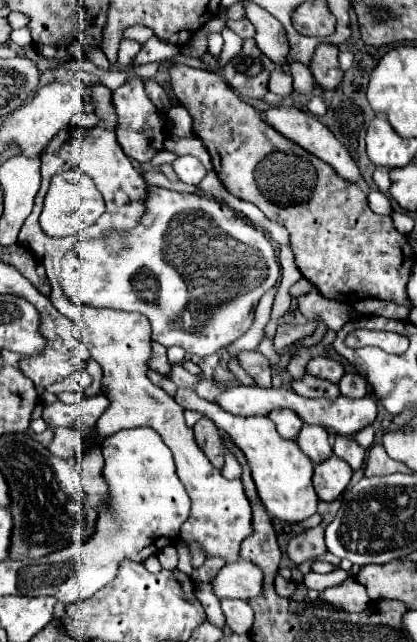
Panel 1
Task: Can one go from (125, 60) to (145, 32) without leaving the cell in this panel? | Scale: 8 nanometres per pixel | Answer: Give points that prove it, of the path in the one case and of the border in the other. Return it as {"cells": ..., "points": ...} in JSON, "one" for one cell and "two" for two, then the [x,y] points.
{"cells":"two","points":[[122,38],[134,39],[135,41],[138,41],[142,44]]}

